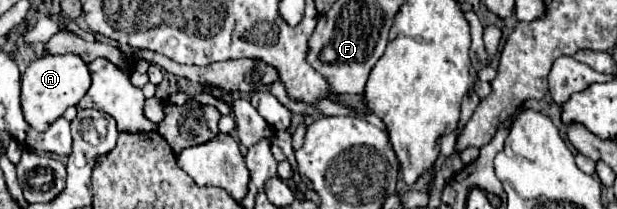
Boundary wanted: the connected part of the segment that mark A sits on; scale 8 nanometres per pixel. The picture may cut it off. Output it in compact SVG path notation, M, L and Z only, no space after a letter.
M48 54L40 60L34 60L22 76L22 110L26 122L34 130L44 132L54 120L58 120L66 112L66 108L76 106L80 98L88 92L88 88L90 88L90 72L80 56Z

